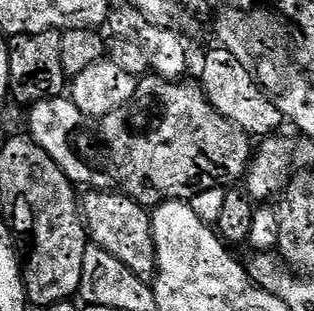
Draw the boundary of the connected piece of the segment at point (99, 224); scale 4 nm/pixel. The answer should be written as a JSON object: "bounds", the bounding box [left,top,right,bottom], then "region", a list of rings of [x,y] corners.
{"bounds":[81,192,156,278],"region":[[[91,192],[81,203],[81,212],[96,249],[125,262],[125,266],[129,266],[133,274],[144,278],[155,276],[156,250],[152,213],[148,209],[143,209],[131,196],[118,196],[115,192]]]}

